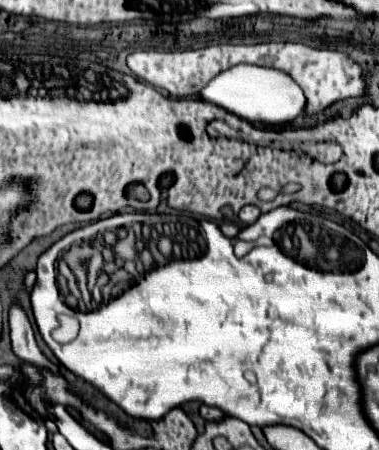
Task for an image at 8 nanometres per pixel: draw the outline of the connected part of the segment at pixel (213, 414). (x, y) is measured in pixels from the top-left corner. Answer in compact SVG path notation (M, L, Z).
M201 405L199 411L201 411L201 417L207 419L207 421L221 421L221 419L227 417L227 413L223 413L223 411L217 409L217 407L209 407L209 405Z

